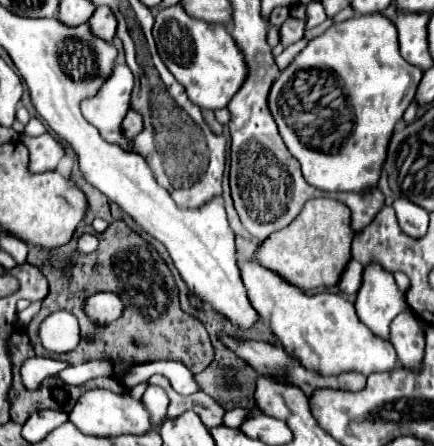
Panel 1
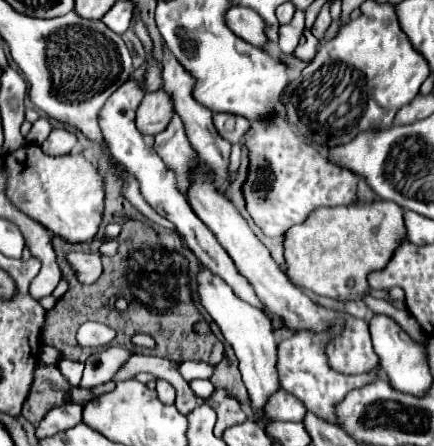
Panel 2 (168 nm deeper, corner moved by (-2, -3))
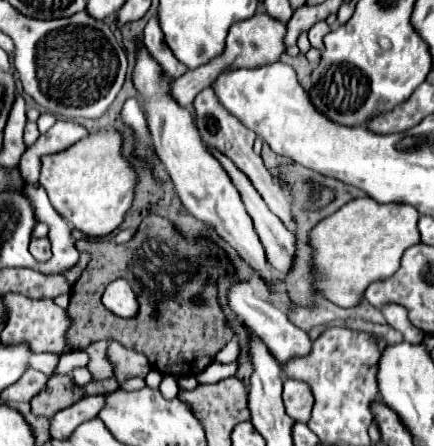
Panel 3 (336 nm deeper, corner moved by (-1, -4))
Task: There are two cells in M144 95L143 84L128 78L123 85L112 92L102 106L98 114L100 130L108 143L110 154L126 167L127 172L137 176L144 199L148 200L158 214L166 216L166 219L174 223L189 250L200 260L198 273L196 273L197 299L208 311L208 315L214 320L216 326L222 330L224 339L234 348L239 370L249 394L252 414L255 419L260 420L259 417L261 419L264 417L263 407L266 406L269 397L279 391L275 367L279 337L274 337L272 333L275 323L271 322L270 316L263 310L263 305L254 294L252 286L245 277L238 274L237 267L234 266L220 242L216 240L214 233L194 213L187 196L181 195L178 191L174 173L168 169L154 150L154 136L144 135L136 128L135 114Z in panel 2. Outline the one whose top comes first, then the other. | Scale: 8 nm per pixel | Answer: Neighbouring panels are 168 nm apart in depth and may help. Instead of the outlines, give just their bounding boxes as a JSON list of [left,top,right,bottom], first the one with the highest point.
[[98,78,263,309],[196,261,279,419]]

